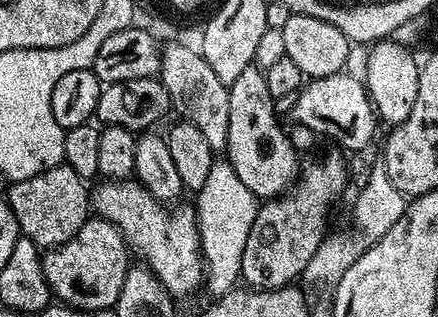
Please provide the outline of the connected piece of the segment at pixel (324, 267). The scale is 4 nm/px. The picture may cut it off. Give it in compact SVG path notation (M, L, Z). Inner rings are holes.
M375 165L368 173L363 188L355 195L355 204L351 207L351 219L355 224L352 225L351 231L324 235L321 245L317 245L317 253L313 253L313 257L309 257L309 265L305 265L302 282L328 285L339 283L341 277L345 277L345 269L349 269L349 265L353 265L353 261L357 261L361 253L365 253L377 241L381 241L381 237L385 237L385 233L389 233L393 225L397 225L397 217L405 213L408 202L408 196L393 189L393 181L389 181L387 170L381 165Z

